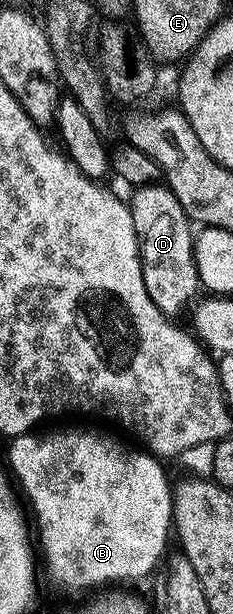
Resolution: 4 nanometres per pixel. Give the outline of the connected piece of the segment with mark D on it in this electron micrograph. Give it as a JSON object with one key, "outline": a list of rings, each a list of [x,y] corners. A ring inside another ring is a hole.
{"outline":[[[166,184],[141,186],[132,194],[135,195],[129,198],[129,205],[133,216],[133,228],[139,241],[139,259],[145,280],[145,292],[149,292],[149,300],[157,304],[162,314],[176,316],[175,314],[186,308],[187,301],[189,306],[201,290],[194,260],[196,235],[193,230],[191,234],[193,223],[181,208],[171,187]]]}

